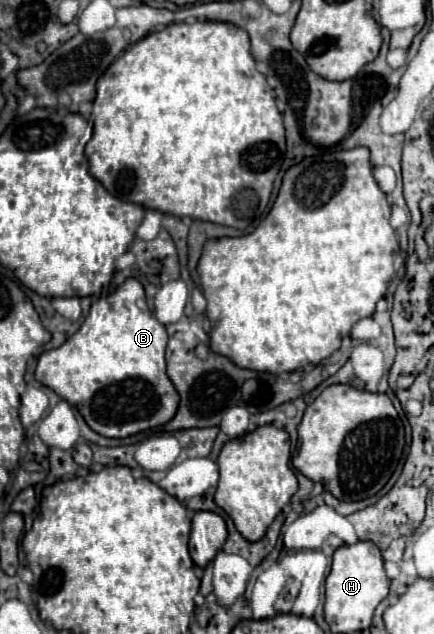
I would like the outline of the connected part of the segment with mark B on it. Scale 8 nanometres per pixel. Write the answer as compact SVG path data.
M126 279L114 293L92 303L82 327L64 345L40 355L36 365L36 381L74 405L92 431L104 437L130 437L168 423L178 409L180 395L166 373L166 341L168 335L164 325L146 305L144 287L136 279Z

